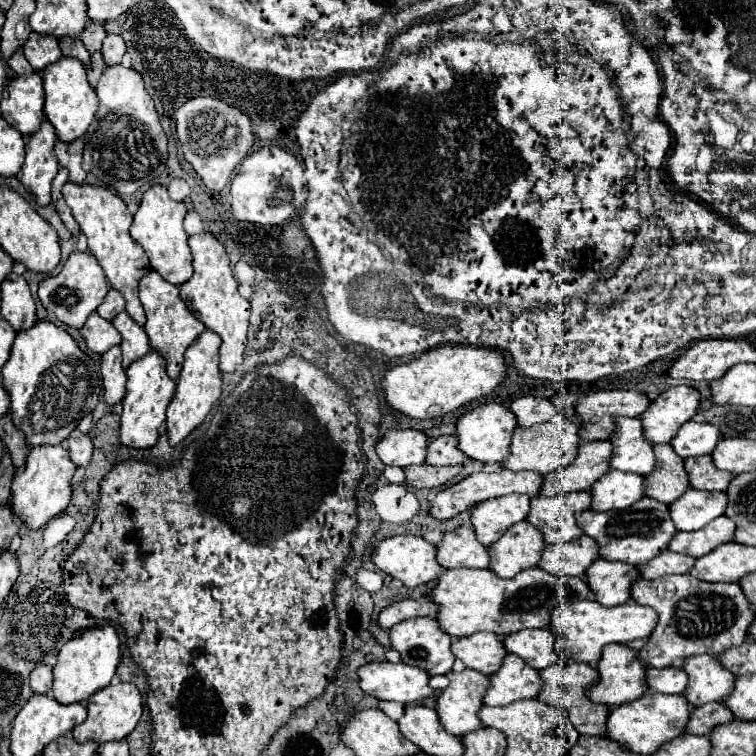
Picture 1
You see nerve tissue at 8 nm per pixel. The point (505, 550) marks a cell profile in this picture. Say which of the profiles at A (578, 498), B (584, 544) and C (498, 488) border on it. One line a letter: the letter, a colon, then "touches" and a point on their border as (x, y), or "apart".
A: touches (538, 530)
B: touches (540, 555)
C: apart

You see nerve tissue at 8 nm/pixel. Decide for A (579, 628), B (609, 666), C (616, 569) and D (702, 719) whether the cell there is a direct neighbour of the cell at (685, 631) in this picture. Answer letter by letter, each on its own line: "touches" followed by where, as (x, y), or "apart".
A: touches (652, 609)
B: touches (640, 659)
C: touches (631, 587)
D: apart

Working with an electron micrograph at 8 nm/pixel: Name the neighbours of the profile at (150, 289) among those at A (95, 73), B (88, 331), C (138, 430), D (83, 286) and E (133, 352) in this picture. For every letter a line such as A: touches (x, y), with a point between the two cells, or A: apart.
A: apart
B: apart
C: touches (165, 364)
D: apart
E: touches (147, 338)

